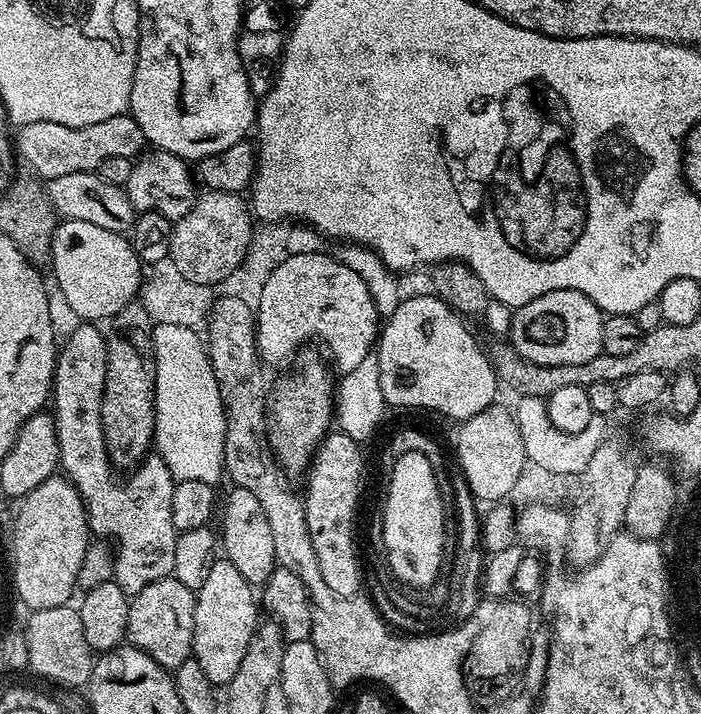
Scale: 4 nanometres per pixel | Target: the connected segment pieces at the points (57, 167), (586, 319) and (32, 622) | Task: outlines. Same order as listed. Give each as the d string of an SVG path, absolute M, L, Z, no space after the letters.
M130 114L106 118L106 122L94 122L90 126L62 126L58 122L30 122L19 125L14 132L14 152L24 159L28 168L33 168L41 181L47 182L54 178L62 178L62 174L78 174L79 172L96 172L106 158L126 158L132 160L145 151L146 141L142 134L142 126L134 122Z
M550 290L550 294L542 294L511 313L510 343L523 360L542 366L590 362L604 347L605 319L605 313L586 294L578 290Z
M63 604L53 608L37 608L24 625L26 644L31 645L32 661L45 676L57 676L69 689L87 685L94 653L82 634L82 618L75 607Z

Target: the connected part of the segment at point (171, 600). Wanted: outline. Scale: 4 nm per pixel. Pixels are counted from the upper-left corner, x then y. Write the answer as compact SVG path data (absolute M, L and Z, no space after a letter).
M174 578L150 582L146 590L135 593L129 599L126 618L127 643L150 654L150 658L154 658L158 666L175 670L192 656L195 609L196 592L182 586L182 582Z

